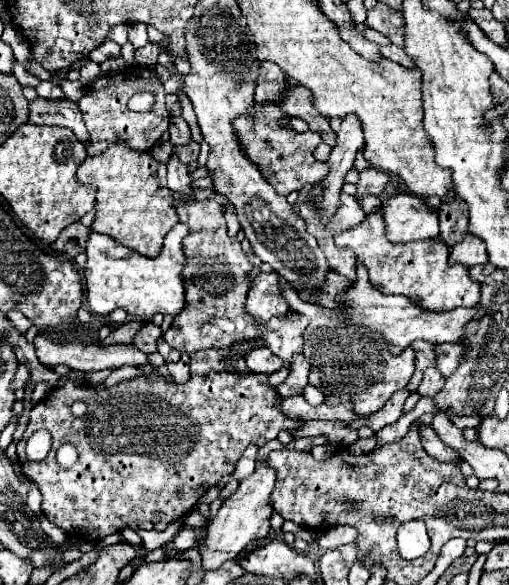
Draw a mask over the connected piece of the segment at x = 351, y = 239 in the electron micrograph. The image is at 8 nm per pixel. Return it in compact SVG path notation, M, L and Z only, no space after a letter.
M376 209L374 213L366 215L366 219L358 227L354 227L354 229L350 229L350 231L346 231L346 233L342 233L342 235L338 235L334 239L336 247L350 247L350 251L356 253L356 259L368 269L370 283L376 287L376 291L380 291L384 295L392 295L392 293L404 295L404 297L412 299L412 303L416 303L418 307L424 307L426 311L452 311L456 307L476 307L478 305L478 301L480 301L480 285L468 277L466 267L448 265L448 253L450 253L448 245L436 243L436 241L390 243L386 239L384 223L380 219L382 219L380 209Z

